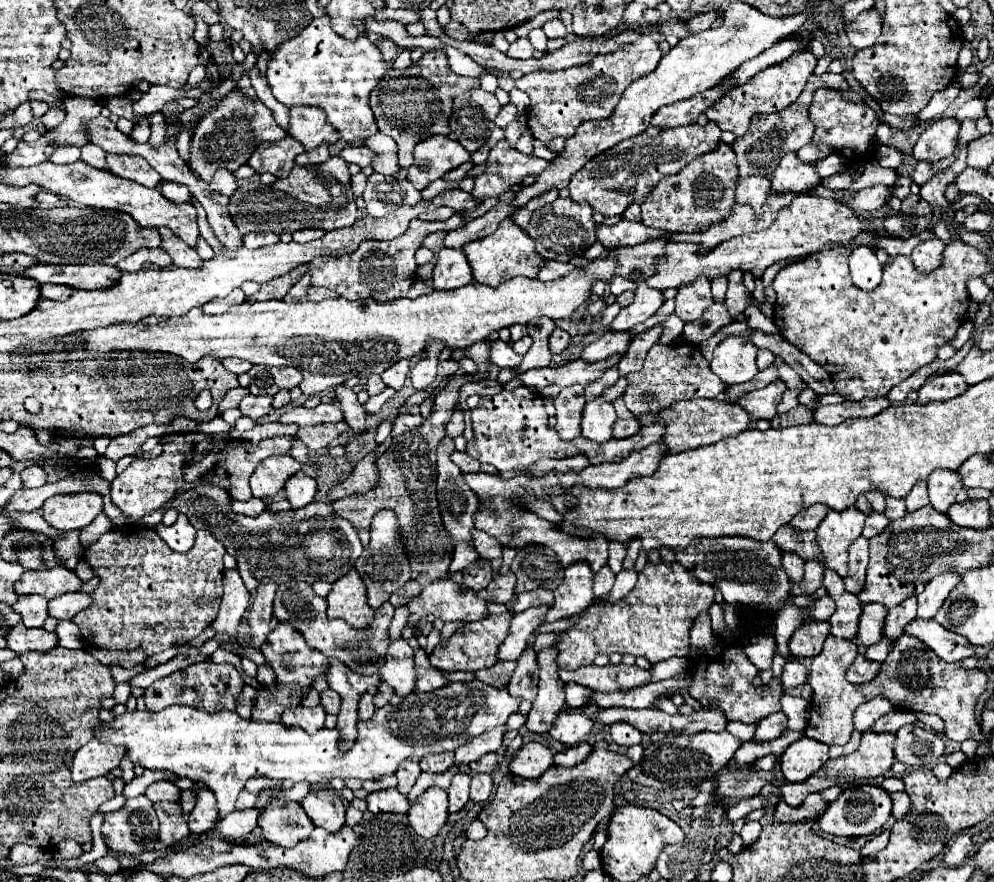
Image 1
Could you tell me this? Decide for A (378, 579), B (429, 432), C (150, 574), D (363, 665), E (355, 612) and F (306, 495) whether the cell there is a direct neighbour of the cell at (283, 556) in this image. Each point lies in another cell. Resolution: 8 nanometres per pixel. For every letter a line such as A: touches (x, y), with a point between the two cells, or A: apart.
A: touches (359, 556)
B: touches (348, 521)
C: touches (215, 538)
D: touches (296, 580)
E: touches (342, 575)
F: touches (304, 505)

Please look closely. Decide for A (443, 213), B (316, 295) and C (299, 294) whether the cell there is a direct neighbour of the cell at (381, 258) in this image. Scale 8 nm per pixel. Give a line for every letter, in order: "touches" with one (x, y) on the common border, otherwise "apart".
A: touches (436, 220)
B: touches (326, 287)
C: touches (310, 276)

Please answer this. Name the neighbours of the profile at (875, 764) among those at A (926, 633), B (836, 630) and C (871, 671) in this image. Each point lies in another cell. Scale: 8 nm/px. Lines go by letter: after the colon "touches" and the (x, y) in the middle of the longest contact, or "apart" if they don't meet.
A: apart
B: apart
C: apart

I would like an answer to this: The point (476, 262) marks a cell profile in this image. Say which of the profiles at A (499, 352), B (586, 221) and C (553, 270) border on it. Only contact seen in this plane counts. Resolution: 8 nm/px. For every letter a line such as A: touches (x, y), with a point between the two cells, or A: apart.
A: apart
B: touches (534, 246)
C: touches (539, 269)

